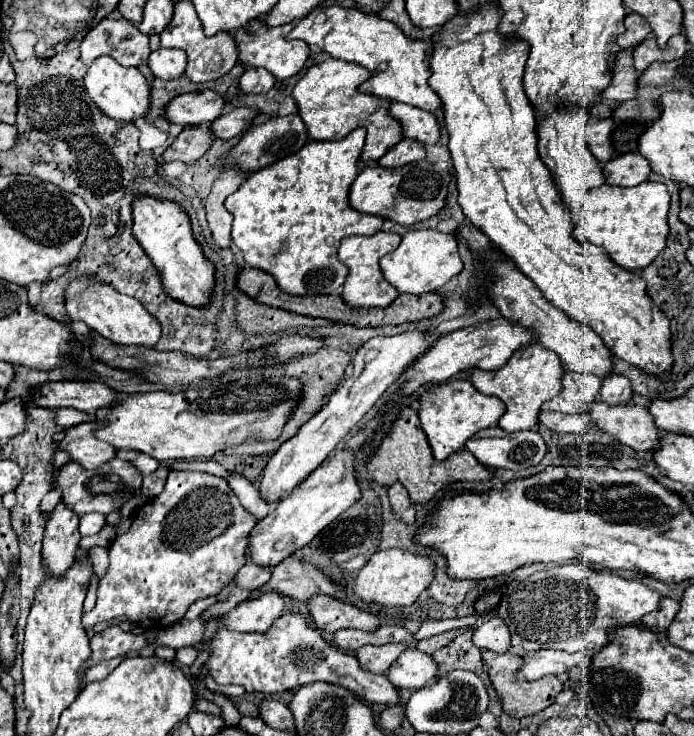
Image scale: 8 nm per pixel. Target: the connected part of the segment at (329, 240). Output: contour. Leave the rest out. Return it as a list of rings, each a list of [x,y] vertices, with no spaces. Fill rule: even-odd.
[[[359,126],[351,130],[341,140],[313,140],[307,142],[297,154],[283,158],[263,170],[251,174],[237,192],[227,196],[225,208],[233,214],[231,240],[241,250],[245,262],[253,268],[269,272],[275,276],[281,290],[287,294],[333,294],[345,284],[347,268],[337,258],[337,248],[341,238],[363,234],[373,236],[381,230],[383,218],[361,214],[349,204],[349,188],[359,174],[359,158],[365,144],[365,128]]]

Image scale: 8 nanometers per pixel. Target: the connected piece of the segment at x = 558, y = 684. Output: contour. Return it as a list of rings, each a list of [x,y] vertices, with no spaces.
[[[483,650],[483,664],[487,666],[489,672],[489,680],[497,692],[497,696],[501,698],[503,704],[503,712],[515,718],[525,718],[525,716],[533,716],[541,710],[545,710],[547,706],[551,706],[555,702],[555,696],[563,690],[563,682],[557,676],[543,676],[535,682],[519,682],[515,678],[515,670],[519,670],[519,666],[523,666],[523,658],[517,654],[495,654],[495,652],[487,652]]]

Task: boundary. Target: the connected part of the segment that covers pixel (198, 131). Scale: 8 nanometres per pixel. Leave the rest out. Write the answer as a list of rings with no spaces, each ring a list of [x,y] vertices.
[[[199,124],[199,126],[187,126],[177,138],[175,142],[165,150],[165,154],[161,156],[163,162],[173,162],[173,160],[181,160],[187,164],[197,162],[213,144],[215,136],[211,134],[209,124]]]

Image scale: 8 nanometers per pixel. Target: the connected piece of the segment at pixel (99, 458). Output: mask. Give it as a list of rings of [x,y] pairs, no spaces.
[[[85,422],[75,428],[69,428],[59,446],[85,468],[103,466],[117,454],[117,448],[95,438],[95,422]]]

